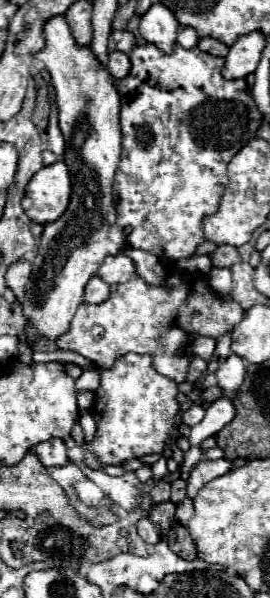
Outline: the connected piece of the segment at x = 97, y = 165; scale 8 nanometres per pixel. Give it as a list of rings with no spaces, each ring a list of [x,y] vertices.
[[[53,17],[45,23],[43,29],[45,35],[45,49],[37,53],[35,57],[45,65],[45,69],[51,73],[51,81],[55,87],[55,103],[59,109],[59,129],[65,139],[65,165],[71,173],[73,193],[67,211],[53,223],[47,223],[43,229],[43,235],[39,239],[39,253],[33,263],[33,273],[27,285],[27,293],[21,301],[23,315],[29,323],[35,325],[35,329],[55,341],[65,329],[69,329],[69,323],[77,311],[77,307],[83,303],[83,289],[87,281],[97,273],[103,259],[107,255],[117,255],[119,249],[127,245],[127,237],[131,233],[131,227],[119,227],[117,225],[117,197],[113,193],[113,181],[115,171],[119,165],[121,155],[121,127],[119,127],[119,93],[115,89],[115,81],[109,81],[109,71],[99,65],[99,61],[93,57],[89,47],[79,47],[73,41],[73,35],[69,31],[69,25],[65,17]]]

